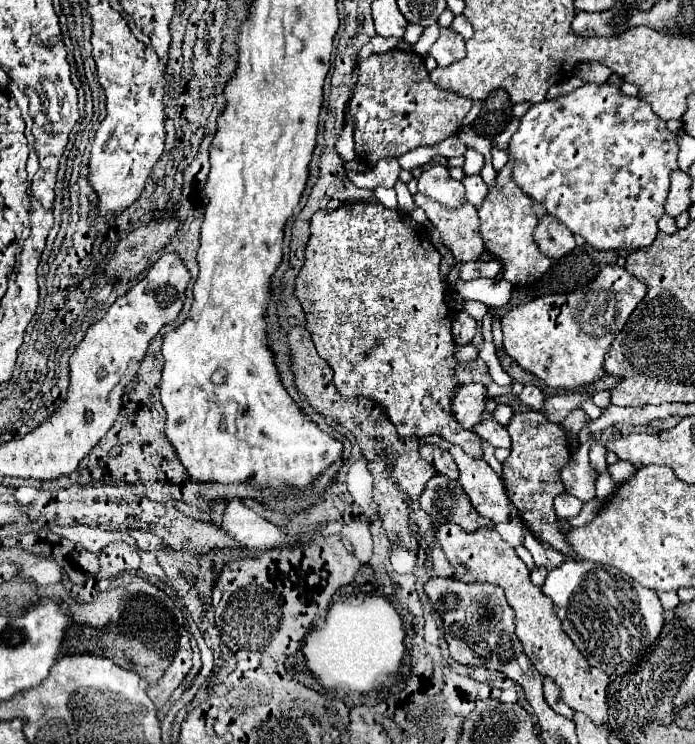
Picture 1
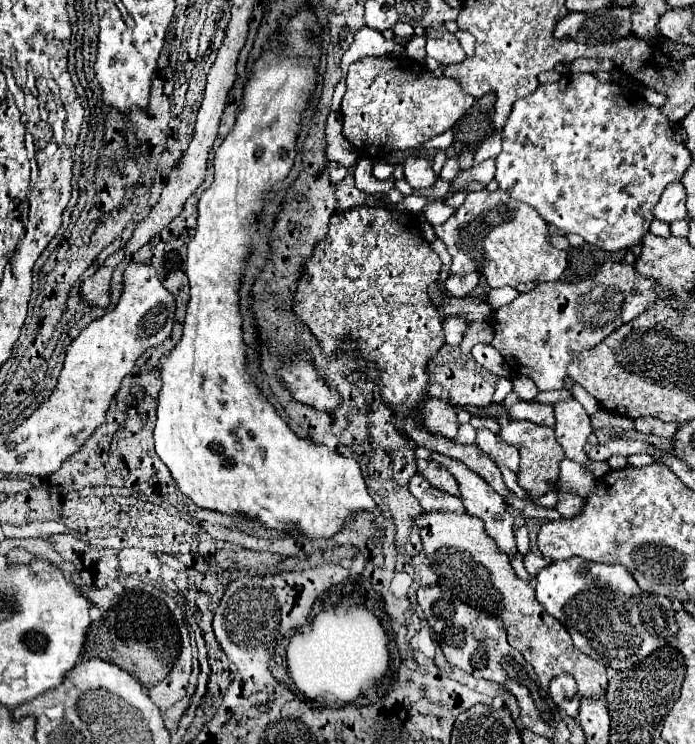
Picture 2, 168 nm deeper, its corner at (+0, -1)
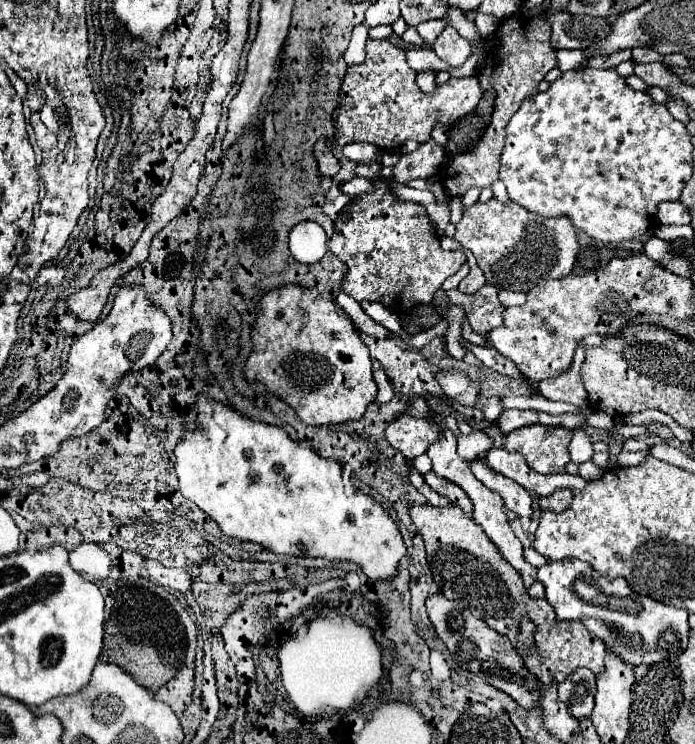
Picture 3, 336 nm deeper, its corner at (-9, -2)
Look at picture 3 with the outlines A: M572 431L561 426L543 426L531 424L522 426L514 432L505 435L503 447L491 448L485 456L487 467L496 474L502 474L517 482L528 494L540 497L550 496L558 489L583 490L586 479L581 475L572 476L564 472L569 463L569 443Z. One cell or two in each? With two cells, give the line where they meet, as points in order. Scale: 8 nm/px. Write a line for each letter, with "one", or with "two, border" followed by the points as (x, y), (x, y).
A: two, border (503, 447), (509, 451), (520, 453), (524, 461), (539, 473), (563, 471)

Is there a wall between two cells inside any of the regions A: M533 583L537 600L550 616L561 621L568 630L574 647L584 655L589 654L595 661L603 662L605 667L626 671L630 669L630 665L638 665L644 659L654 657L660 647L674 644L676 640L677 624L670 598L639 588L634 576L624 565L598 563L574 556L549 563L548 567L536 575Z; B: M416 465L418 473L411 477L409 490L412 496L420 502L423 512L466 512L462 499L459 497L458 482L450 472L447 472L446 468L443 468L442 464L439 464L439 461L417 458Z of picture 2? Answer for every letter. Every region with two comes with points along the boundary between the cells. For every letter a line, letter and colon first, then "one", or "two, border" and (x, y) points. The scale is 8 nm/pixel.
A: one
B: two, border (418, 473), (434, 487), (458, 496)

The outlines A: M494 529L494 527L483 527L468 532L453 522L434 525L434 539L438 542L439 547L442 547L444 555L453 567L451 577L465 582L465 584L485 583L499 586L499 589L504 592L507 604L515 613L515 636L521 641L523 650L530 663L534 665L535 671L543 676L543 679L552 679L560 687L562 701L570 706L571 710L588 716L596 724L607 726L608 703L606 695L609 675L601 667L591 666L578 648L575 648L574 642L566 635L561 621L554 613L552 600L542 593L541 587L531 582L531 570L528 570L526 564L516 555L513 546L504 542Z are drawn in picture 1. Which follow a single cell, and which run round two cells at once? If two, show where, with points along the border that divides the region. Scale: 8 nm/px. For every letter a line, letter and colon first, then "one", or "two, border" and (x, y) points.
A: one

